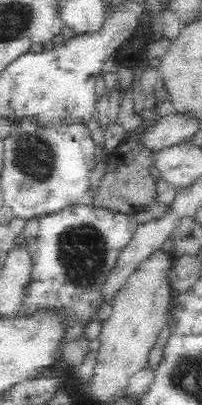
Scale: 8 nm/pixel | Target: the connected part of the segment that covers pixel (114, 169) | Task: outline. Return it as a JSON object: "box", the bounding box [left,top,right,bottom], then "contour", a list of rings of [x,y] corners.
{"box":[82,100,161,215],"contour":[[[153,100],[153,108],[149,110],[149,113],[142,111],[141,114],[139,116],[137,113],[134,114],[134,117],[139,120],[139,125],[130,130],[125,129],[123,139],[107,158],[105,173],[101,176],[99,184],[95,186],[94,190],[87,188],[87,193],[82,199],[83,203],[132,215],[138,211],[149,211],[155,202],[159,202],[157,178],[151,175],[151,168],[156,165],[154,161],[155,150],[144,144],[142,138],[161,118],[158,115],[161,114],[161,106]]]}

